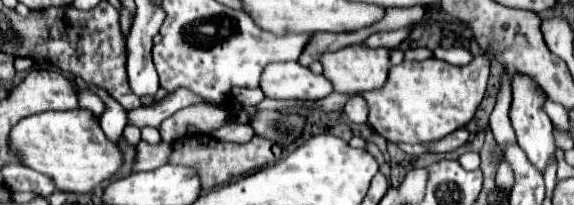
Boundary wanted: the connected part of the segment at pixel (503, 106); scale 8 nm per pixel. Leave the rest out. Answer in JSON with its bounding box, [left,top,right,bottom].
[489,68,515,152]

